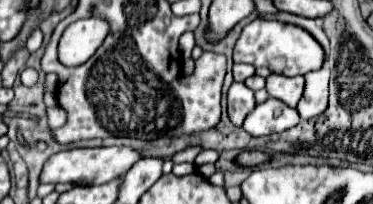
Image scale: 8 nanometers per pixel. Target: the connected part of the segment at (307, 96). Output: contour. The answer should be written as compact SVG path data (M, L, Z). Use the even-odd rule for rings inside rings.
M320 68L306 74L306 90L304 96L298 102L298 114L300 118L312 118L320 116L328 106L328 82L330 82L330 70Z

